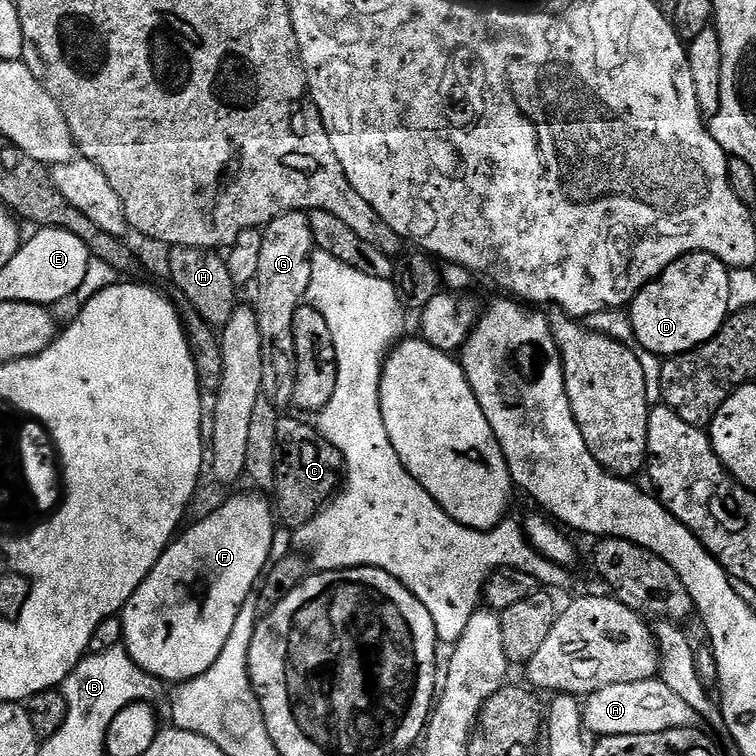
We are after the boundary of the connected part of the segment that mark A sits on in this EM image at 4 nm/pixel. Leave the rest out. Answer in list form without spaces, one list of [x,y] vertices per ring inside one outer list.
[[[663,680],[622,682],[618,686],[602,686],[583,701],[584,727],[593,737],[629,736],[630,734],[662,734],[675,728],[697,727],[698,717],[679,694],[674,694]]]

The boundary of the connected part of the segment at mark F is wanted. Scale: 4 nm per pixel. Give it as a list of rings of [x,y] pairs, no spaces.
[[[232,496],[197,524],[190,524],[173,539],[162,558],[158,558],[154,570],[150,570],[142,586],[134,590],[122,613],[122,647],[146,674],[172,686],[198,678],[198,674],[206,674],[206,670],[214,666],[238,619],[240,608],[257,587],[256,579],[265,575],[273,559],[272,543],[278,529],[273,505],[260,496]]]

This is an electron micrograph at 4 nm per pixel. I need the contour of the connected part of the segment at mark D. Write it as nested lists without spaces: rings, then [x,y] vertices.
[[[691,252],[682,258],[678,258],[666,270],[657,276],[651,284],[641,288],[630,305],[630,315],[636,343],[643,351],[652,352],[654,355],[667,358],[677,356],[683,352],[694,350],[702,346],[710,338],[718,334],[718,330],[724,325],[730,313],[730,269],[723,264],[714,254],[705,252]]]

